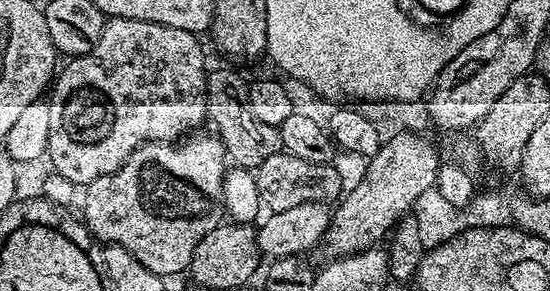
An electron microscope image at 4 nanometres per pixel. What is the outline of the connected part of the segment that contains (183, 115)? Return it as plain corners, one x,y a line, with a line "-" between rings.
110,18
106,27
102,30
100,40
96,40
96,48
92,52
81,54
78,58
70,58
67,66
63,65
57,71
52,83
52,93
49,95
50,115
48,116
48,162
51,162
53,173
59,174
65,180
71,182
76,188
85,188
92,180
100,176
108,176
116,172
136,152
138,146
145,142
177,142
183,136
191,133
190,126
198,126
207,121
206,110
206,79
208,77
208,65
206,58
202,55
202,46
199,35
192,32
184,32
184,28
172,28
164,24
152,24
144,20
132,20
131,18

